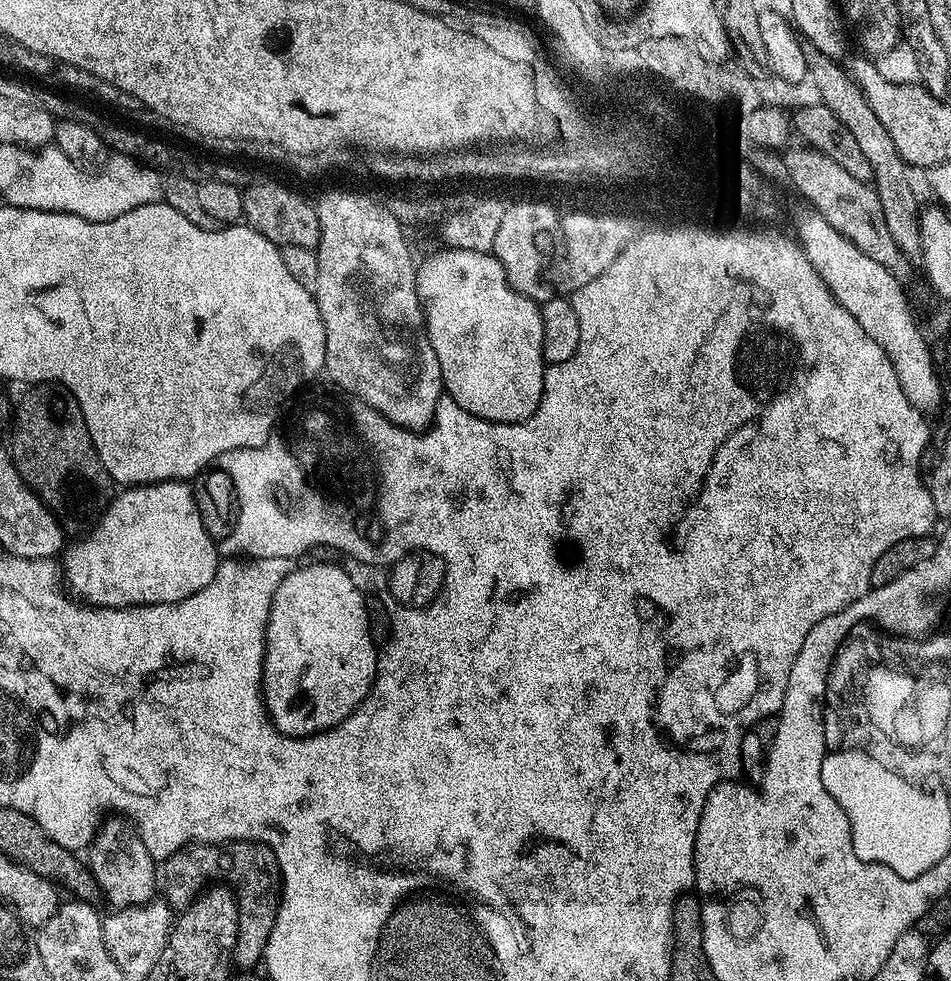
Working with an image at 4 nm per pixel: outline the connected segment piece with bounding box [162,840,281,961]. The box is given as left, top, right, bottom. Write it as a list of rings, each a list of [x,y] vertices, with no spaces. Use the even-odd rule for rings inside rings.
[[[257,840],[243,841],[242,846],[232,846],[227,852],[227,847],[219,843],[202,844],[193,842],[184,845],[176,852],[170,854],[168,860],[162,864],[162,899],[168,903],[173,913],[179,914],[187,910],[190,905],[200,897],[200,893],[213,883],[212,880],[219,870],[220,864],[232,864],[232,872],[240,876],[234,883],[234,891],[238,897],[239,907],[242,909],[242,919],[240,921],[240,934],[234,956],[237,961],[244,960],[248,948],[252,944],[252,928],[267,930],[271,928],[276,920],[276,909],[280,899],[280,867],[278,858],[264,844],[259,844]]]

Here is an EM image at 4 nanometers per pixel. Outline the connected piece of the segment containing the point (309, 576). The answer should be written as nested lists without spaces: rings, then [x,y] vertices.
[[[307,562],[301,566],[293,567],[286,578],[282,578],[282,586],[274,590],[274,598],[270,606],[268,615],[268,625],[264,635],[264,705],[268,711],[268,716],[272,724],[282,734],[287,736],[313,736],[315,732],[324,732],[327,728],[338,726],[348,715],[368,697],[368,691],[372,688],[372,683],[378,671],[378,645],[371,638],[370,626],[367,622],[366,596],[360,593],[358,585],[352,581],[350,573],[340,564],[317,564]]]

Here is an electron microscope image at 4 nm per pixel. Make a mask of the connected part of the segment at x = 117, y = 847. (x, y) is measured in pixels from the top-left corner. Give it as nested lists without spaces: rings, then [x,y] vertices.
[[[127,819],[108,820],[96,829],[86,849],[86,863],[91,879],[104,891],[113,909],[138,906],[153,899],[158,892],[158,864]]]

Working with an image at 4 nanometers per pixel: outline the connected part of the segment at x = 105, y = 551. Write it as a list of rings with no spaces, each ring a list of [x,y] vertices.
[[[167,480],[157,484],[128,486],[121,492],[124,493],[121,496],[119,493],[105,512],[99,513],[100,521],[89,530],[88,536],[82,537],[77,544],[69,543],[67,545],[62,556],[62,580],[67,591],[75,599],[85,604],[91,604],[94,608],[133,608],[147,604],[182,602],[182,598],[190,598],[190,594],[198,594],[198,590],[202,590],[202,586],[210,586],[210,578],[214,578],[216,567],[220,564],[222,557],[218,551],[217,541],[212,540],[210,534],[206,534],[206,526],[202,526],[202,518],[198,518],[198,506],[194,502],[191,487],[183,480]]]

